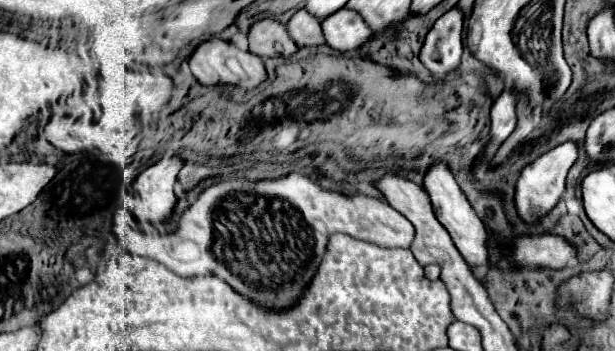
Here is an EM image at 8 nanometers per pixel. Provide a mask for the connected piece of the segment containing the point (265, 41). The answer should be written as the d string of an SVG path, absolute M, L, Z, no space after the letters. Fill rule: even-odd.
M263 19L249 31L249 49L259 57L291 57L299 51L287 27L275 19Z

